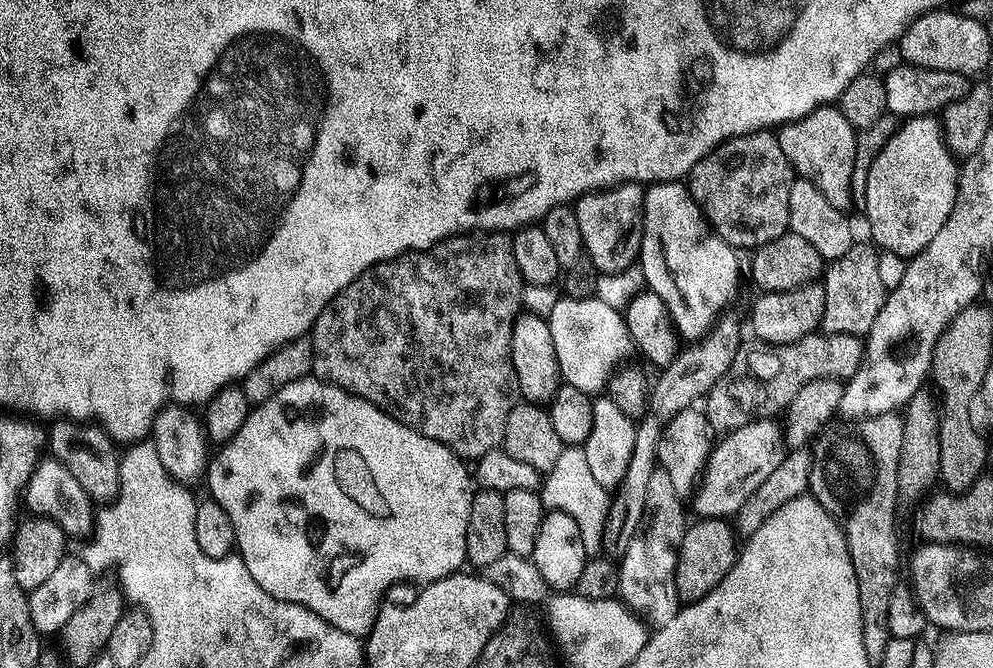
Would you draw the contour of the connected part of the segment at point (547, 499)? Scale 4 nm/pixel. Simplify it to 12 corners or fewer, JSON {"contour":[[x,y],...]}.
{"contour":[[564,447],[538,491],[599,557],[610,492],[583,447]]}

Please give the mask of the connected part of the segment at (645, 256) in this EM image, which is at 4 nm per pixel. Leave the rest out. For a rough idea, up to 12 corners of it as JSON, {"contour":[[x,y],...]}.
{"contour":[[683,183],[644,190],[638,263],[681,337],[705,335],[740,260]]}

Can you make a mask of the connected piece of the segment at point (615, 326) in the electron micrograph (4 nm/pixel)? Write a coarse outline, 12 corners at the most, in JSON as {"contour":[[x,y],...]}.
{"contour":[[564,296],[546,312],[561,381],[603,393],[630,352],[624,313]]}

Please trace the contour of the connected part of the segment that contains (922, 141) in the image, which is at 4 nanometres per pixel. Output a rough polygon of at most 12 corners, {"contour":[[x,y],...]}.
{"contour":[[935,115],[907,117],[864,179],[877,249],[930,246],[960,169]]}

